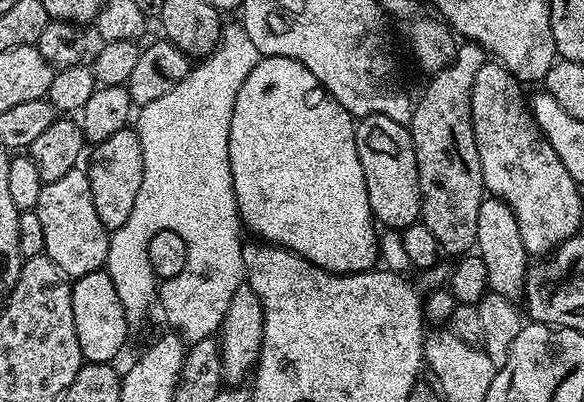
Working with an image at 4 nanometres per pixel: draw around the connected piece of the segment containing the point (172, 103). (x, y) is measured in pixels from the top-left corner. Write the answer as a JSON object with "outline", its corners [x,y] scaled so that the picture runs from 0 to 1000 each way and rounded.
{"outline":[[[413,57],[401,62],[389,60],[380,77],[380,95],[373,100],[370,114],[360,132],[358,142],[341,149],[337,159],[327,169],[324,187],[315,197],[308,197],[308,206],[301,206],[301,216],[295,216],[295,226],[288,226],[288,236],[274,236],[274,246],[264,249],[260,256],[241,264],[233,281],[233,328],[240,346],[240,366],[247,376],[247,445],[240,453],[240,478],[233,483],[233,505],[226,515],[226,527],[219,532],[219,545],[212,555],[212,565],[193,572],[188,585],[188,612],[185,614],[185,634],[182,637],[180,672],[182,682],[192,694],[192,706],[199,714],[199,734],[205,734],[205,754],[212,754],[212,784],[224,811],[233,813],[233,744],[229,744],[229,714],[209,714],[209,699],[226,699],[229,694],[229,580],[233,580],[233,535],[236,540],[264,540],[264,550],[271,560],[281,560],[281,575],[288,575],[288,565],[301,565],[301,577],[313,595],[317,614],[322,619],[320,652],[313,674],[295,694],[283,699],[274,714],[274,749],[277,739],[279,754],[288,774],[289,808],[317,851],[330,853],[342,843],[365,836],[377,816],[384,784],[390,774],[390,754],[397,744],[397,734],[404,734],[404,724],[418,704],[418,682],[414,677],[414,612],[418,607],[418,562],[414,542],[408,537],[408,507],[404,505],[404,485],[401,483],[401,458],[397,455],[397,415],[390,396],[390,336],[397,316],[397,266],[404,266],[404,236],[411,226],[411,216],[418,216],[418,197],[425,197],[425,187],[432,187],[432,167],[438,167],[438,157],[445,147],[445,134],[438,107],[432,107],[432,97],[425,97],[425,77],[418,77]]]}

